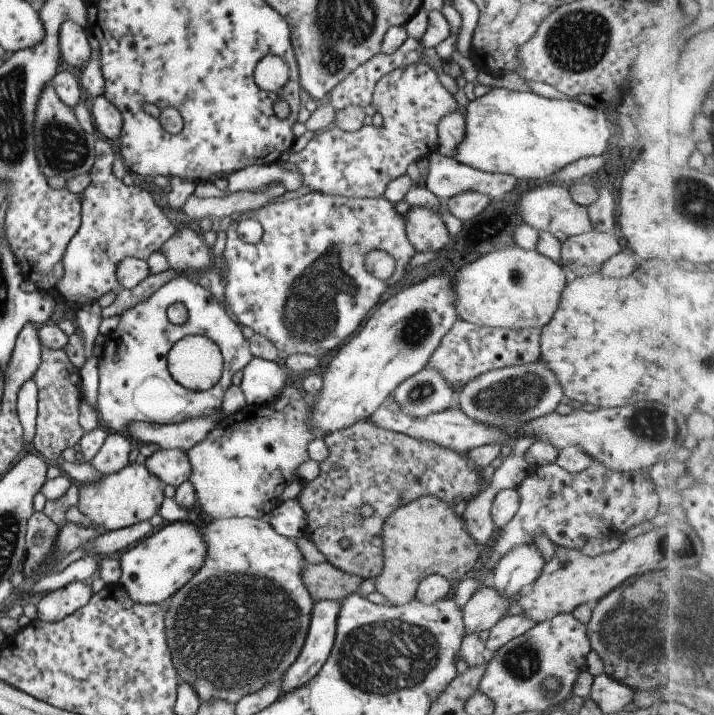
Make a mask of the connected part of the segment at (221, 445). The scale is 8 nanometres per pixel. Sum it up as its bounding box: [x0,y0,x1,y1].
[187,354,325,524]

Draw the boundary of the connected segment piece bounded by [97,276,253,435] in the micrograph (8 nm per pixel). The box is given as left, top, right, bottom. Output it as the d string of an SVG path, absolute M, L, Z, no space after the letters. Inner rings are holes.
M184 276L171 279L156 290L147 300L136 304L134 308L126 310L120 315L120 322L114 330L110 330L104 341L104 348L98 361L99 370L99 389L97 395L97 414L99 426L103 426L107 431L112 433L128 434L126 432L126 424L130 422L138 423L156 423L161 425L180 424L184 420L190 418L202 418L202 416L212 416L222 408L222 400L224 399L226 390L232 386L232 376L238 371L246 368L246 364L252 358L250 352L249 340L244 338L241 328L238 326L234 317L218 300L214 300L210 296L210 292L194 282L190 282ZM174 302L182 302L188 310L188 320L183 324L173 324L168 320L167 309ZM188 335L202 335L210 337L223 356L222 378L218 384L214 384L212 388L205 391L193 391L180 386L178 382L172 378L170 374L167 358L170 349L182 337Z

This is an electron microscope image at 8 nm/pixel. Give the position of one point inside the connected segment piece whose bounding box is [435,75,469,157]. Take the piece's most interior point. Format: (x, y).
(451, 131)

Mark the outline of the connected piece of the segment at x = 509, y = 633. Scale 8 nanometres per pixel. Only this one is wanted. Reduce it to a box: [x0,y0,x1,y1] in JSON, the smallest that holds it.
[485,614,537,654]

